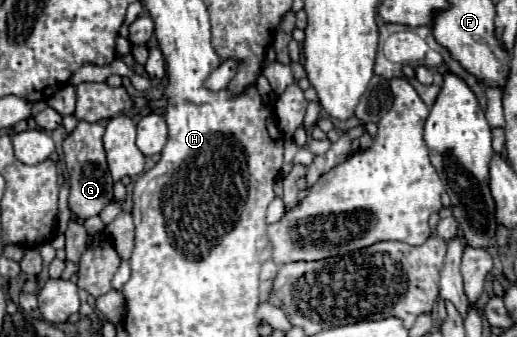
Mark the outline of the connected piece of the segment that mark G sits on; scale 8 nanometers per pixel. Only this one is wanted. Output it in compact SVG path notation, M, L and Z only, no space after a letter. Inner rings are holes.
M80 121L72 133L66 135L64 139L64 159L66 167L70 173L70 209L80 217L88 219L98 215L110 201L112 197L112 177L106 165L106 153L102 147L102 137L104 137L104 125L102 123L88 123Z

